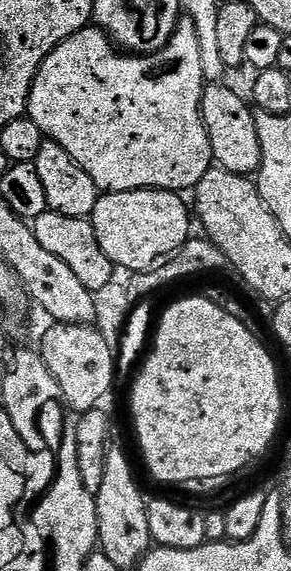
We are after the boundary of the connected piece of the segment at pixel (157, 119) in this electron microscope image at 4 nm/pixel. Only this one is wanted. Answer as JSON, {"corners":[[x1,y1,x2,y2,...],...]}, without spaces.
{"corners":[[182,16,171,39,162,49,144,55,122,51,110,41,109,36,102,29,86,27,80,29,75,35,63,39,53,48,51,55,43,59,31,87,27,116,33,120,35,127,39,127,39,131,43,131,43,135,48,140,59,143,59,147,63,147,63,151,67,151,67,155,71,155,71,159,75,159,75,163,79,163,79,167,83,167,83,171,87,171,87,175,95,179,98,190,106,193,135,191,136,189,172,189,174,191,189,189,193,191,196,190,199,179,203,179,203,175,207,175,207,171,215,165,209,136,201,118,201,100,205,94,206,84,203,63,199,63,199,35,195,31,195,23,191,23,189,17]]}

